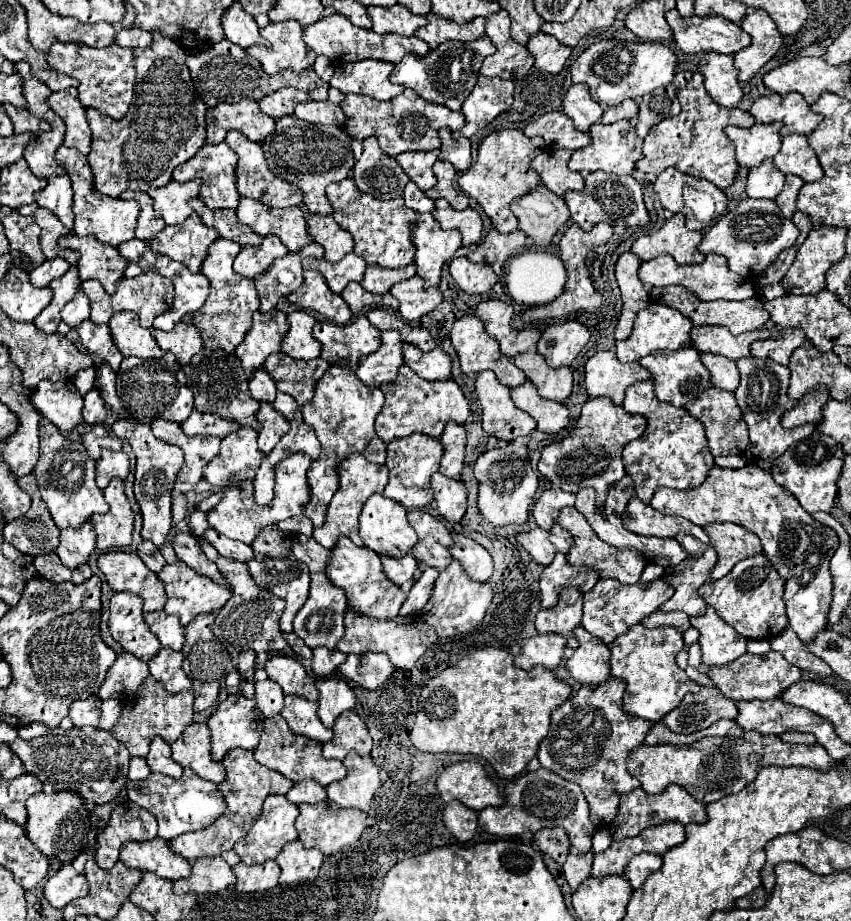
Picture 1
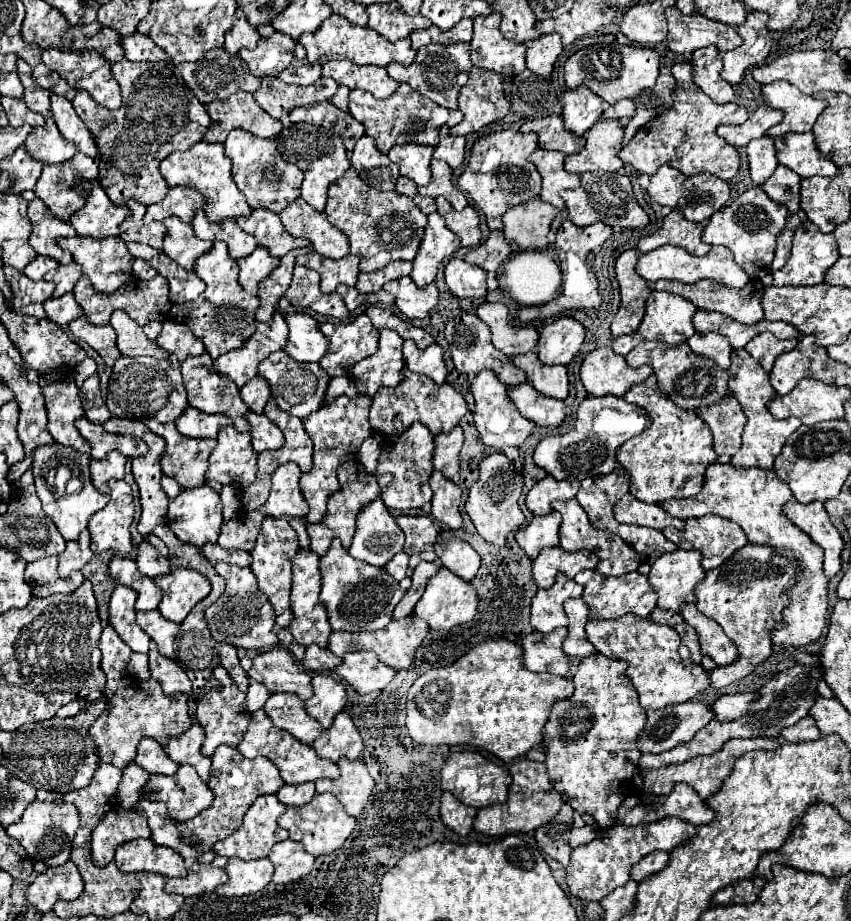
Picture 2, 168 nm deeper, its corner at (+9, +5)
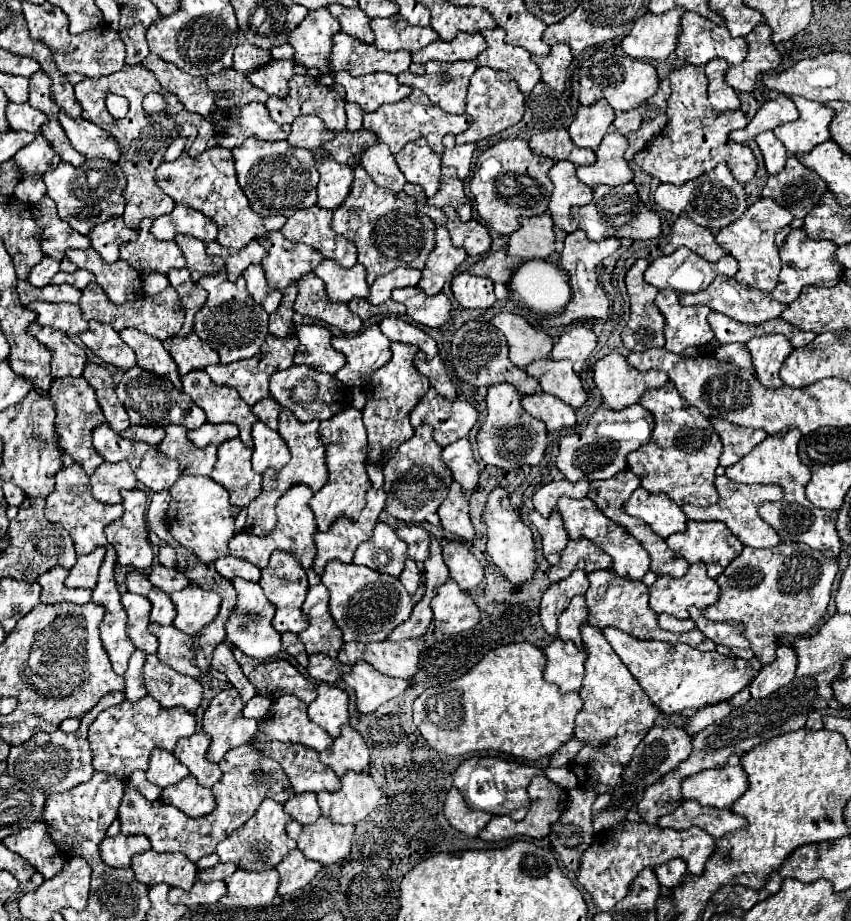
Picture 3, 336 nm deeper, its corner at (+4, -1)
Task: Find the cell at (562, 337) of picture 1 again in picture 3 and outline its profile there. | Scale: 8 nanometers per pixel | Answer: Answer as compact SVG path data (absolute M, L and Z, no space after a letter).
M573 325L553 345L551 359L555 359L555 361L569 359L573 363L575 373L579 373L583 369L585 359L595 349L595 345L597 345L597 337L595 337L595 333L591 329L585 329L581 325Z

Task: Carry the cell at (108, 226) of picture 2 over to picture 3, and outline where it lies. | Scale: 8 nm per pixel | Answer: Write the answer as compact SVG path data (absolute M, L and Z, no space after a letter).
M111 217L105 223L93 227L87 237L91 241L91 247L101 255L101 259L105 263L113 263L119 259L121 243L135 241L137 233L123 223L123 217Z

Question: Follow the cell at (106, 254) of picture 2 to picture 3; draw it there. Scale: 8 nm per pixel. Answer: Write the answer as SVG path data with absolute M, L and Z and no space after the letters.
M69 249L67 257L77 267L91 271L113 303L125 303L133 301L135 297L143 297L141 275L127 261L117 259L115 263L105 263L93 249Z

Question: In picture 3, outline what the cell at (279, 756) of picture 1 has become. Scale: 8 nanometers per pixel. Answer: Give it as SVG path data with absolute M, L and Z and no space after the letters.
M251 741L251 745L283 767L295 793L337 791L341 787L339 777L319 761L319 755L313 749L307 749L305 745L281 741Z

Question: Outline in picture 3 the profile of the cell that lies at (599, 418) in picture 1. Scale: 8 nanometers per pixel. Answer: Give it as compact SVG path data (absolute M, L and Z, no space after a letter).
M631 405L619 411L599 407L579 435L565 435L559 441L559 455L555 465L565 475L565 479L573 483L581 479L611 479L625 469L625 457L651 439L651 431L653 415L641 405Z

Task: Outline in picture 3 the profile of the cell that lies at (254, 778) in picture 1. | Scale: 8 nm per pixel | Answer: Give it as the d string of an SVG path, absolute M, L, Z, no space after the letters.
M251 745L231 749L219 761L219 767L223 771L223 777L213 785L213 795L217 799L217 807L213 813L199 817L199 819L191 819L191 817L183 815L179 809L165 805L161 799L147 801L135 789L127 789L127 785L125 785L123 805L119 807L121 833L123 835L147 835L157 853L181 851L189 861L197 863L201 857L211 855L219 841L229 837L249 817L253 817L263 799L269 797L277 803L285 803L287 799L291 799L295 795L287 775L277 765L277 761L263 757L259 751L251 749Z

